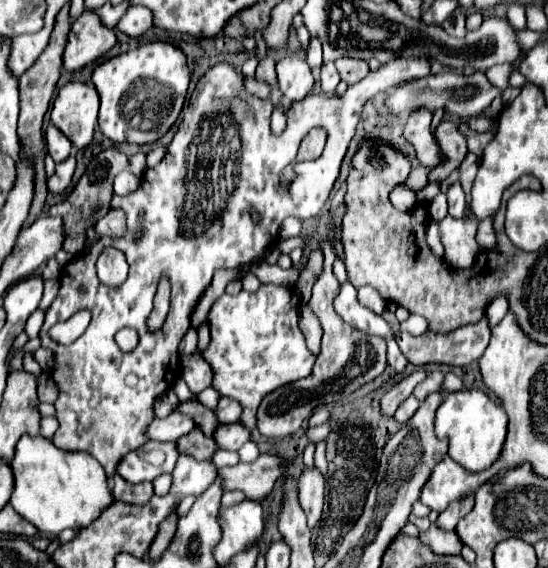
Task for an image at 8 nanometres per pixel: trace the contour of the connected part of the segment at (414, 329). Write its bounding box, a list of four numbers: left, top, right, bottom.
[400,314,428,336]

